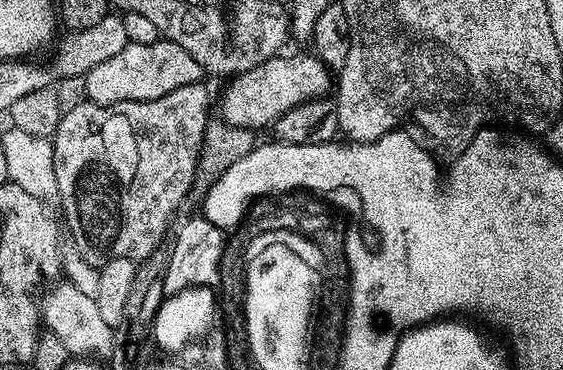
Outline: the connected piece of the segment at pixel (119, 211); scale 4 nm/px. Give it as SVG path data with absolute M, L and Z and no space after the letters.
M200 81L190 83L173 93L165 93L165 97L157 97L153 101L129 101L128 103L114 103L113 105L101 105L90 101L75 103L72 107L68 106L63 112L61 121L57 125L55 134L51 139L53 145L53 165L57 173L57 203L63 206L62 218L65 220L65 227L71 230L71 239L74 250L89 261L89 265L94 267L104 267L109 261L114 259L134 259L142 261L156 251L164 242L163 238L167 235L167 226L171 223L171 218L179 211L179 206L183 202L188 202L191 194L191 186L195 183L195 171L199 168L199 155L203 152L203 138L207 133L209 114L207 110L212 110L213 99L207 92L206 82Z

